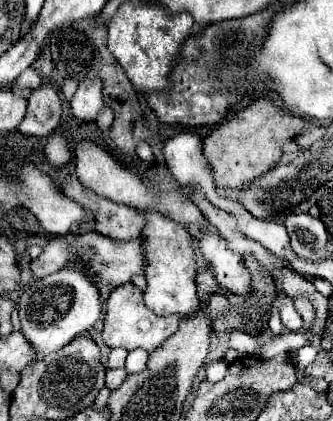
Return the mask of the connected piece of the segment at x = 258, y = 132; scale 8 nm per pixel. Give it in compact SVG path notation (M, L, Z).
M260 99L248 105L230 121L218 125L204 139L204 155L212 165L214 183L222 189L240 189L242 185L248 185L250 181L262 177L280 161L282 143L300 135L302 129L310 127L314 127L312 121L284 113L282 107L278 107L272 99Z

